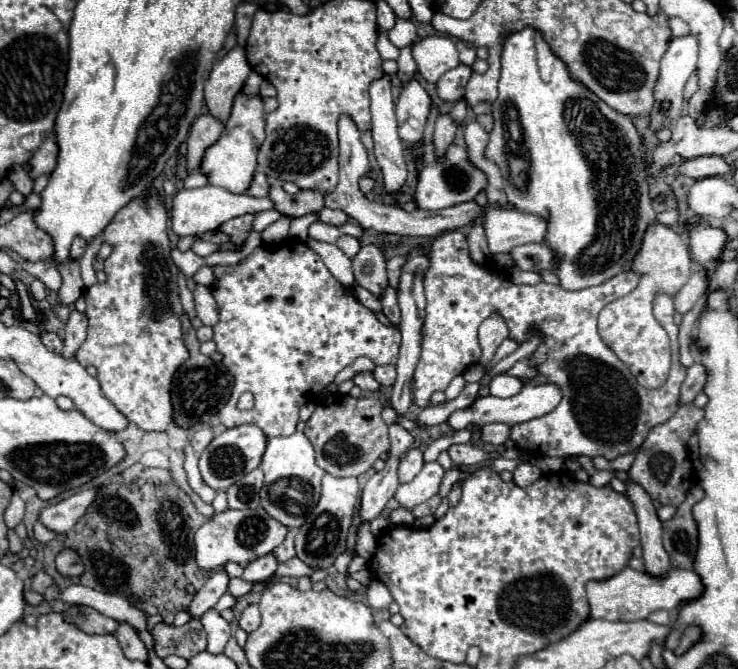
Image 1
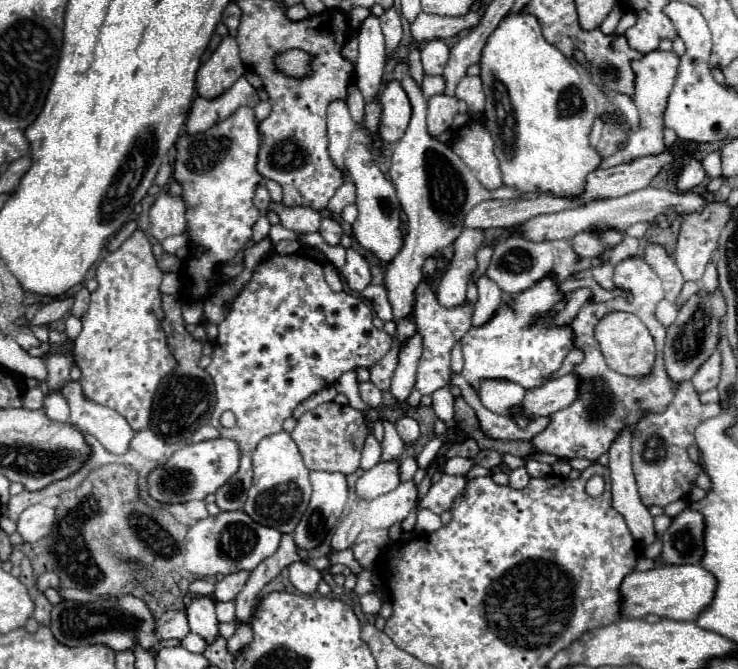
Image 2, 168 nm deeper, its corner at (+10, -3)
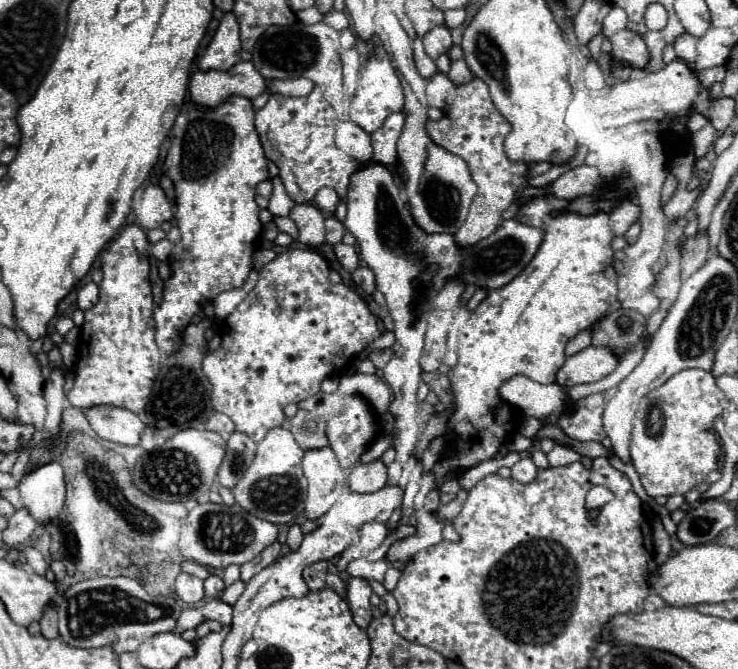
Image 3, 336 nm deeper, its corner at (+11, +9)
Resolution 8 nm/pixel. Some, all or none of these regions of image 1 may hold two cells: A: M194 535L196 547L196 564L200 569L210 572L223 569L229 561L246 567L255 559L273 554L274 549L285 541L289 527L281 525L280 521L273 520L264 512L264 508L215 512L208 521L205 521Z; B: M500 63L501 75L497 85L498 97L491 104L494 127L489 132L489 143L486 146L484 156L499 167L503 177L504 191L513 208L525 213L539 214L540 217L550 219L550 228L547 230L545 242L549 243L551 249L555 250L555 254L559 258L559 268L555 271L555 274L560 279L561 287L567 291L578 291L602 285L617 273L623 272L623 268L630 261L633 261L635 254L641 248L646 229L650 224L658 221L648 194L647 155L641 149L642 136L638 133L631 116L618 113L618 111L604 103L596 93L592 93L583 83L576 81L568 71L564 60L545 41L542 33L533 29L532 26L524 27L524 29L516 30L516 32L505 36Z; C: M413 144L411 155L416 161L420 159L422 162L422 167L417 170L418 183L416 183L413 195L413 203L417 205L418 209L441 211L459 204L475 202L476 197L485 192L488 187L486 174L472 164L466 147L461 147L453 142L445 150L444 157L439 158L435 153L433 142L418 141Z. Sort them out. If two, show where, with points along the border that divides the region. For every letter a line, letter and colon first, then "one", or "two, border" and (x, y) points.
A: one
B: one
C: one

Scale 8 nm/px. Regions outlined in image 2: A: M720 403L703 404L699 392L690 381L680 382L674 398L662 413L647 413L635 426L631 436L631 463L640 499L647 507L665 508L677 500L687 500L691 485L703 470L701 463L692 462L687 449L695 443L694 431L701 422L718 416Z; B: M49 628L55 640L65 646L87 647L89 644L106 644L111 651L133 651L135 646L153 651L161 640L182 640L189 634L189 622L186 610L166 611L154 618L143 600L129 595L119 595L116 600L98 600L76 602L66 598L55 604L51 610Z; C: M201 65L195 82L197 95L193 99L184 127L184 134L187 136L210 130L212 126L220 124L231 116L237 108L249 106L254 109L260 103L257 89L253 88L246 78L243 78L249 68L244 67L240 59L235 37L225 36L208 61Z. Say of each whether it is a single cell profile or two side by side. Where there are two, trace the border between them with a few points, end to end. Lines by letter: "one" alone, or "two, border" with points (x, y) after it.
A: one
B: one
C: two, border (242, 77), (220, 95), (212, 99), (196, 96)

